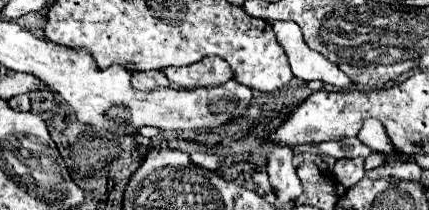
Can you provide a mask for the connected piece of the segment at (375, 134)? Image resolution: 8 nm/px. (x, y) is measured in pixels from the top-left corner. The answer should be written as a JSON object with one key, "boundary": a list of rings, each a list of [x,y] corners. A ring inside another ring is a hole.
{"boundary":[[[368,118],[364,121],[359,139],[375,151],[391,151],[391,143],[387,143],[387,135],[383,131],[383,125],[379,125],[379,120],[375,118]]]}

